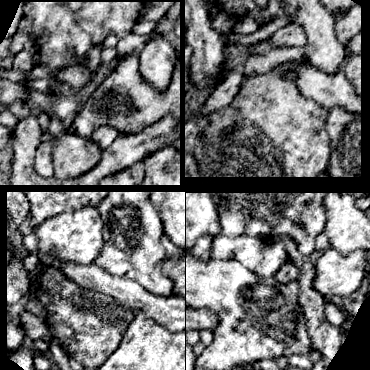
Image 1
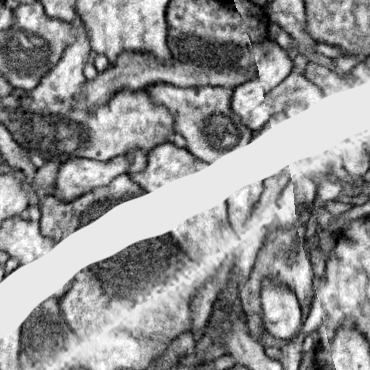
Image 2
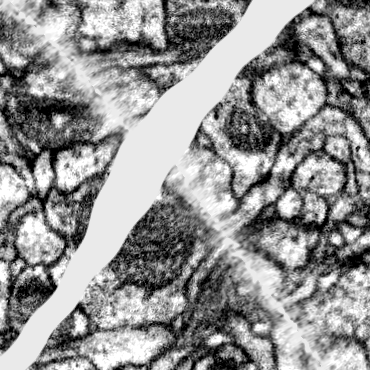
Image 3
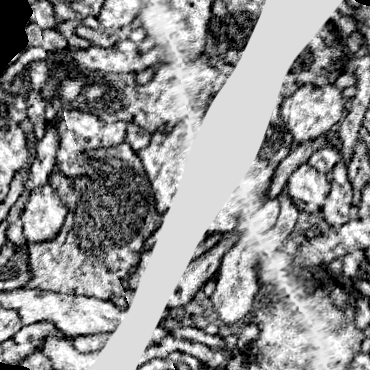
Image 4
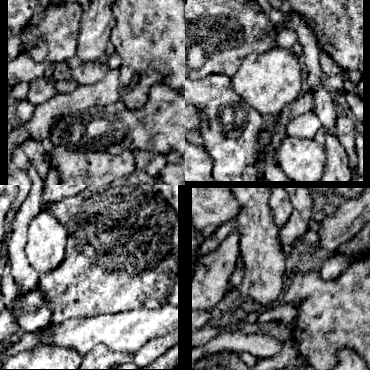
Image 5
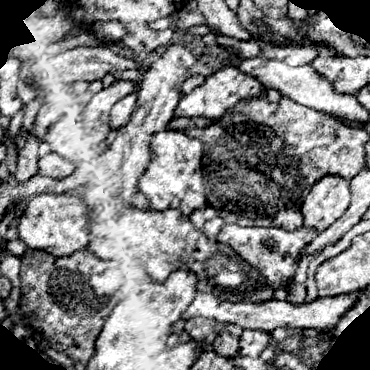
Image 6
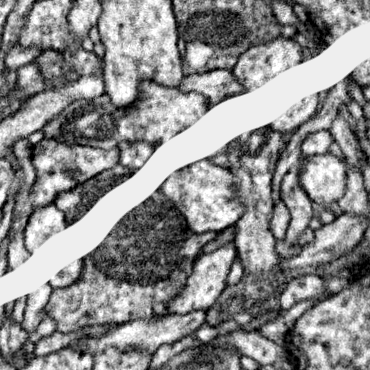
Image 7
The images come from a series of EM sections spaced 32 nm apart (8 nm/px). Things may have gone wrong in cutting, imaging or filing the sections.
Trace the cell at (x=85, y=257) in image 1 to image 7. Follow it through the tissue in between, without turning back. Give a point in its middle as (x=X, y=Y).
(x=270, y=69)

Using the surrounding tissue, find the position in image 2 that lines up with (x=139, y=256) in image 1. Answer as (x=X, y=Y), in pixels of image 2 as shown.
(x=194, y=114)

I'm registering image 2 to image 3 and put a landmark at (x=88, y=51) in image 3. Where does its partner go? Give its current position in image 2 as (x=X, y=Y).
(x=102, y=70)

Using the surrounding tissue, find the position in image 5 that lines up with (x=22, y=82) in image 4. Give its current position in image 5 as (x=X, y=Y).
(x=12, y=125)

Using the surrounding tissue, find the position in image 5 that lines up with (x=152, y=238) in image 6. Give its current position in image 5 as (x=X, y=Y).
(x=184, y=120)

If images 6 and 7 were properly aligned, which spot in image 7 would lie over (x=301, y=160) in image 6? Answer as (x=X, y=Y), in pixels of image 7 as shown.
(x=104, y=277)

